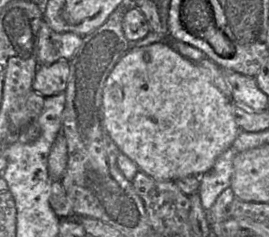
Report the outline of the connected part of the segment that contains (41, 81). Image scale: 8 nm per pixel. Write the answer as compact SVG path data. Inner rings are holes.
M67 60L39 65L33 78L32 90L44 97L54 96L66 90L68 78L69 63Z

